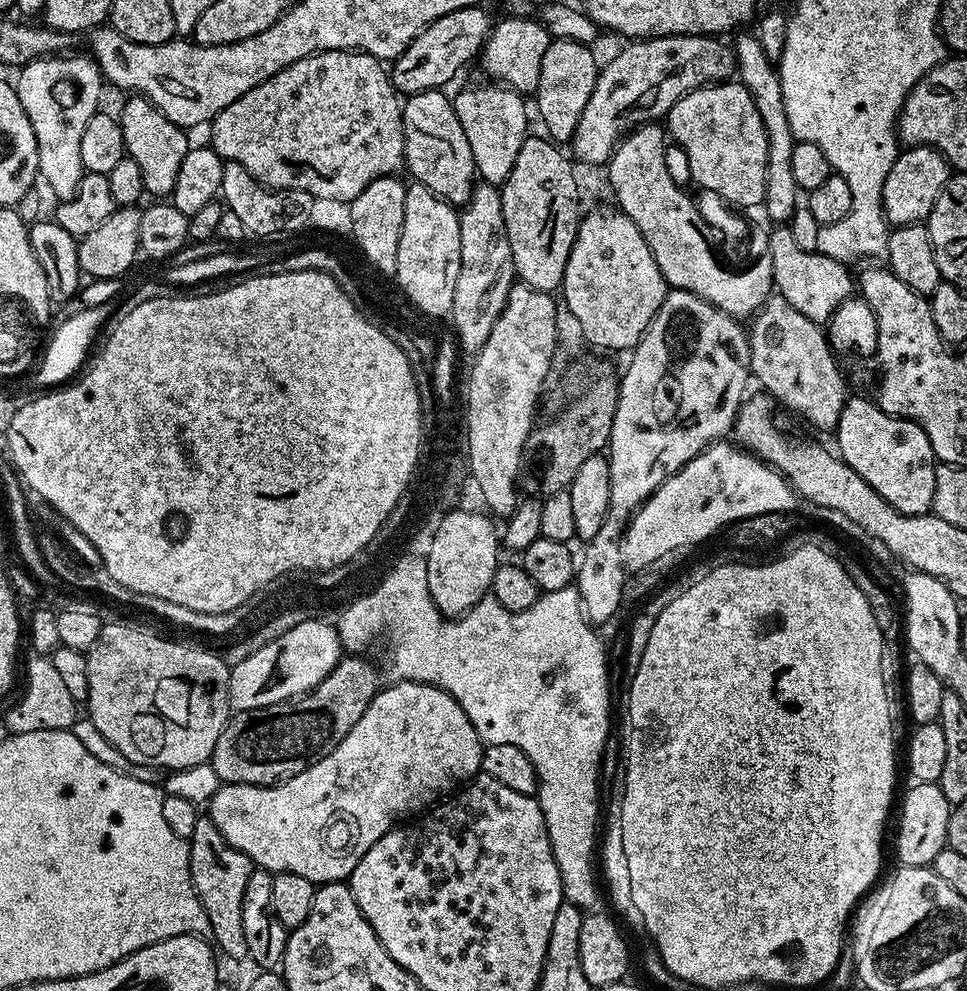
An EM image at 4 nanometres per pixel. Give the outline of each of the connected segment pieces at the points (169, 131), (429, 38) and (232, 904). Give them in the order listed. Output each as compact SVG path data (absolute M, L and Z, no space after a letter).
M132 94L127 98L129 100L118 111L124 151L127 156L134 158L134 162L138 162L138 170L142 170L142 186L149 197L171 197L174 182L178 182L178 169L182 166L182 158L186 158L190 147L189 133L170 122L170 118L159 112L144 95Z
M483 6L450 10L450 14L442 14L426 30L422 30L406 46L406 50L397 60L391 61L390 79L397 93L405 97L419 92L435 92L443 89L468 63L475 61L484 51L484 43L494 27L494 19Z
M202 818L198 826L194 826L194 834L188 841L188 861L192 885L206 910L210 936L215 947L219 951L221 948L232 960L247 961L246 930L242 926L242 898L246 894L246 882L250 882L250 874L254 871L252 859L242 854L242 850L230 846L230 842L222 838L218 826L214 826L212 820Z

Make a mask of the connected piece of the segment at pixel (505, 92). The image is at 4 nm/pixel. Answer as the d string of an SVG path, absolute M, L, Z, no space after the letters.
M499 82L484 83L488 84L472 84L469 88L462 89L457 96L451 97L451 102L458 114L458 122L462 122L462 131L466 134L466 142L470 142L477 177L485 184L500 186L510 174L510 170L514 170L514 158L518 158L518 150L522 150L522 142L530 135L528 112L524 109L525 97L516 89Z

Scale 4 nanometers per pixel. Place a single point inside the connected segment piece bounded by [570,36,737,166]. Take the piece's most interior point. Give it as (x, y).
(644, 81)

